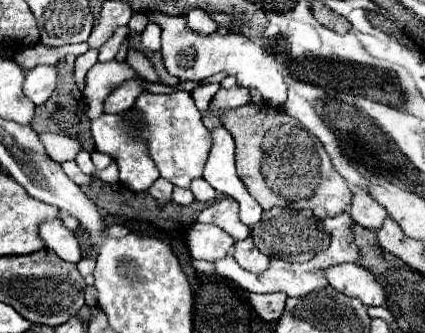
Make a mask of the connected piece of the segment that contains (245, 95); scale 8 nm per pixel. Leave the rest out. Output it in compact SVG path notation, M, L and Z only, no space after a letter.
M234 85L230 89L220 89L214 99L210 101L210 109L208 113L204 113L204 123L210 127L214 127L214 123L220 123L220 113L226 109L234 109L240 105L248 105L252 101L250 97L250 89L242 87L242 85Z

